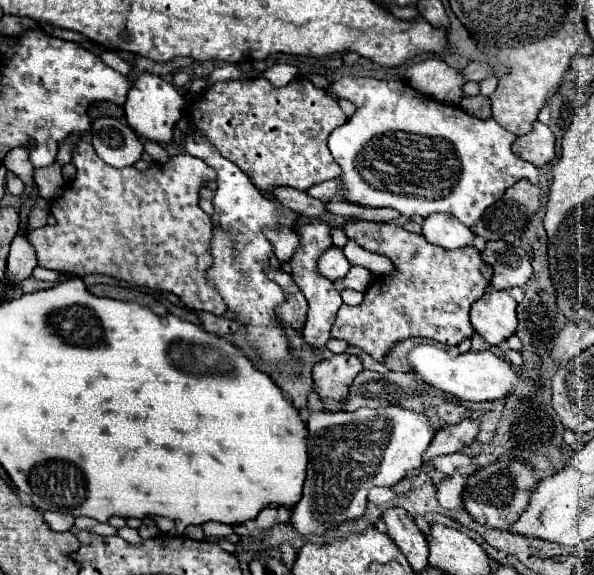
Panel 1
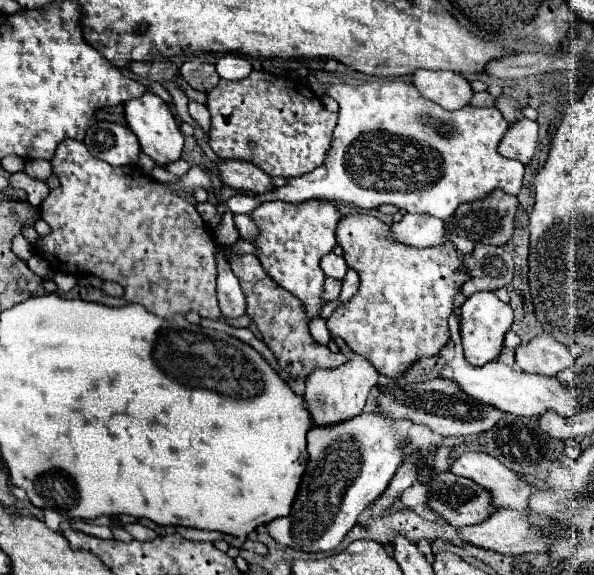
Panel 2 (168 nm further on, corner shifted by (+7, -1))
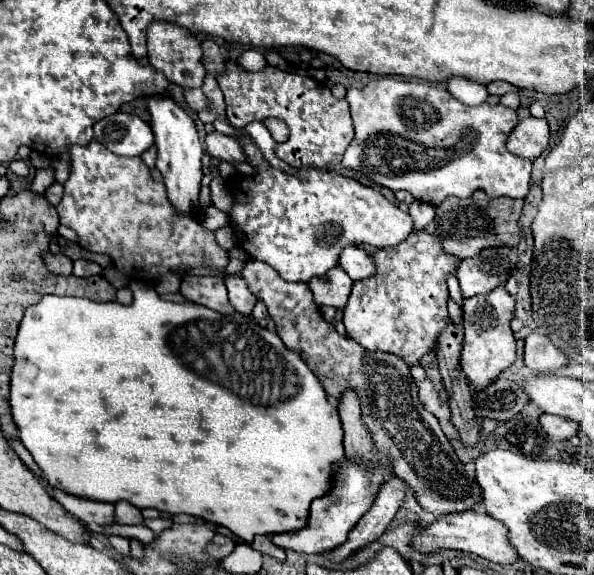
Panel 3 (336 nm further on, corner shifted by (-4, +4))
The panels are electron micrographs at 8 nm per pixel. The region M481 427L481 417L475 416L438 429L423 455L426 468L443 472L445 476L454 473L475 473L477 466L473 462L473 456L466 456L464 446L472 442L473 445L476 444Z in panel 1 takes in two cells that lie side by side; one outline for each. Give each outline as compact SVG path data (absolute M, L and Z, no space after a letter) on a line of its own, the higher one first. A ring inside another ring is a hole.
M480 416L461 419L460 422L452 423L444 428L438 429L431 445L428 446L423 455L423 463L427 464L429 459L436 455L452 454L466 450L464 446L476 444L478 433L482 427Z
M466 451L454 452L446 455L436 455L435 458L429 459L425 464L426 468L443 472L445 476L454 473L464 473L471 475L477 471L477 466L473 462L473 456L466 456Z

